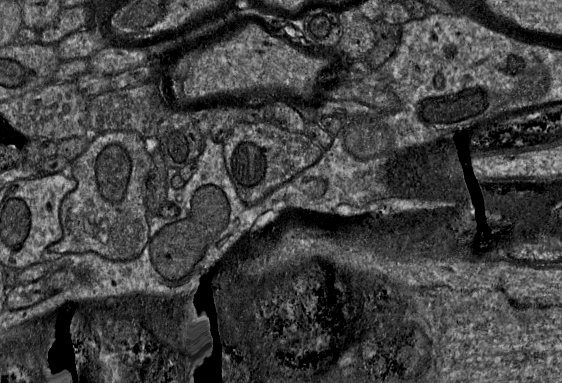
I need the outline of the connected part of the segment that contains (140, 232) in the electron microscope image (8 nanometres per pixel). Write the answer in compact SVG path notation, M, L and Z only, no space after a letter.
M106 131L89 136L86 150L65 167L62 173L77 181L76 188L68 193L59 211L63 237L49 245L42 261L54 261L68 253L95 252L113 261L128 261L140 255L149 240L149 211L146 206L146 183L152 168L151 144L131 131Z

